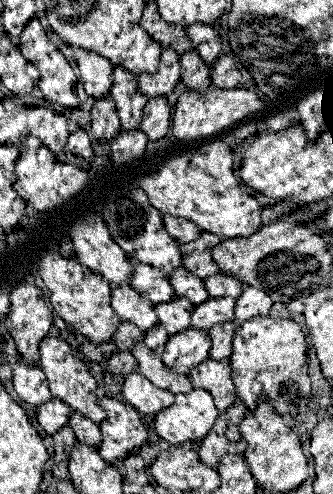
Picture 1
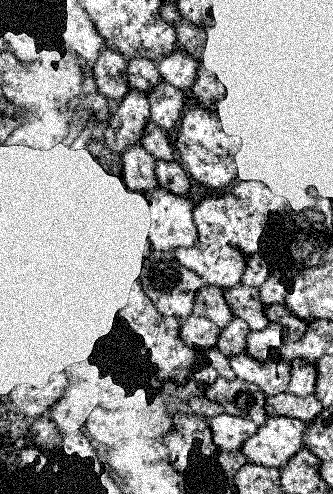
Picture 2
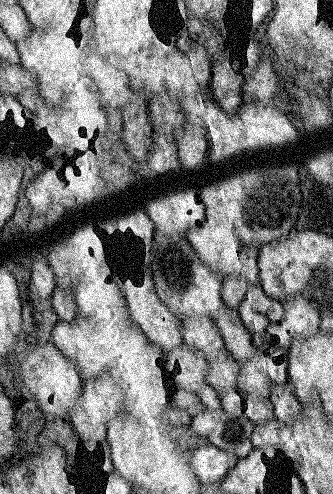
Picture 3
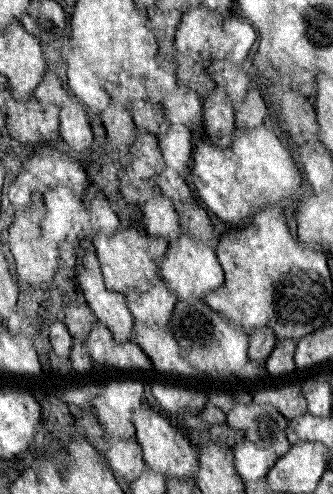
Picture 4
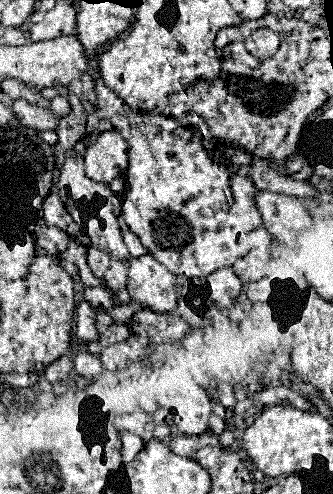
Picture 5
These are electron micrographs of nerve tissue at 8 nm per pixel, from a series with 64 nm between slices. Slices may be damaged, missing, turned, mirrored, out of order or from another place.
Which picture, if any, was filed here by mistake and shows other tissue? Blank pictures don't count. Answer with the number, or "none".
5

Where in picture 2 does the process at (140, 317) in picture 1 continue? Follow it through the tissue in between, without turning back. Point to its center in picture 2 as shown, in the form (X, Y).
(200, 334)

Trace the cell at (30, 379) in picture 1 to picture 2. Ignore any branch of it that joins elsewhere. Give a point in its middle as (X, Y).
(108, 427)

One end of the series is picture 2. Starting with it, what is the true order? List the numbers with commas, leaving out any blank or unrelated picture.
2, 4, 3, 1

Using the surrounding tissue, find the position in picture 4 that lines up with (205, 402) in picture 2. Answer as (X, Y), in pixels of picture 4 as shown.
(225, 427)

